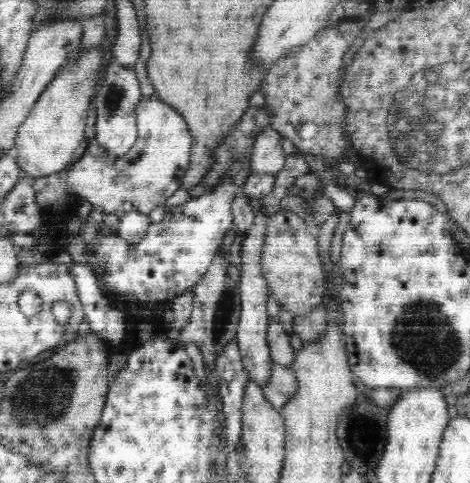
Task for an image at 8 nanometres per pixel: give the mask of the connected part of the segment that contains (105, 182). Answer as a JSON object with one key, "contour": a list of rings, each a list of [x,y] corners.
{"contour":[[[153,95],[145,100],[140,97],[140,103],[136,103],[136,125],[138,139],[126,155],[107,155],[97,140],[87,145],[80,161],[68,173],[58,171],[33,180],[37,205],[42,205],[50,215],[50,220],[44,225],[64,233],[68,224],[62,221],[68,215],[60,211],[60,203],[68,203],[74,209],[78,201],[90,201],[94,207],[120,218],[130,212],[149,215],[158,206],[165,205],[181,188],[193,144],[185,119],[171,105]]]}

